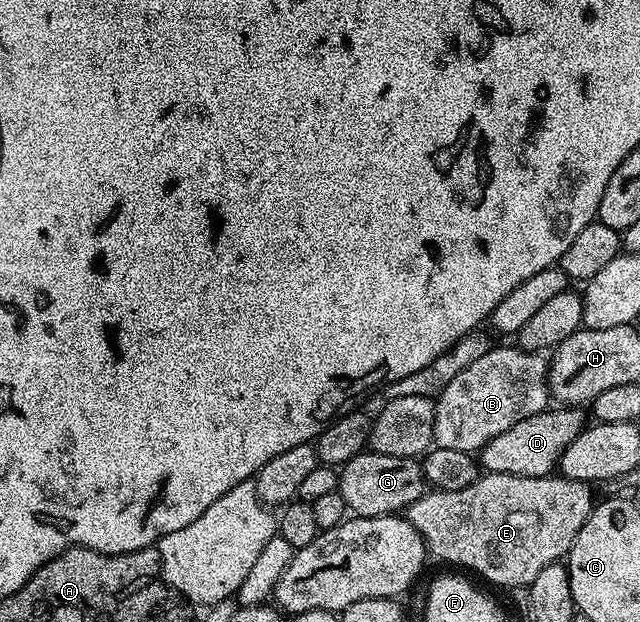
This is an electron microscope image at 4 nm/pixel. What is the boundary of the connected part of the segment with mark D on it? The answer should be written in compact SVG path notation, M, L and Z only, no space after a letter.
M549 409L534 417L518 421L506 433L498 433L479 452L478 459L483 470L498 475L521 475L522 477L542 477L557 470L562 453L569 447L586 426L583 410Z

